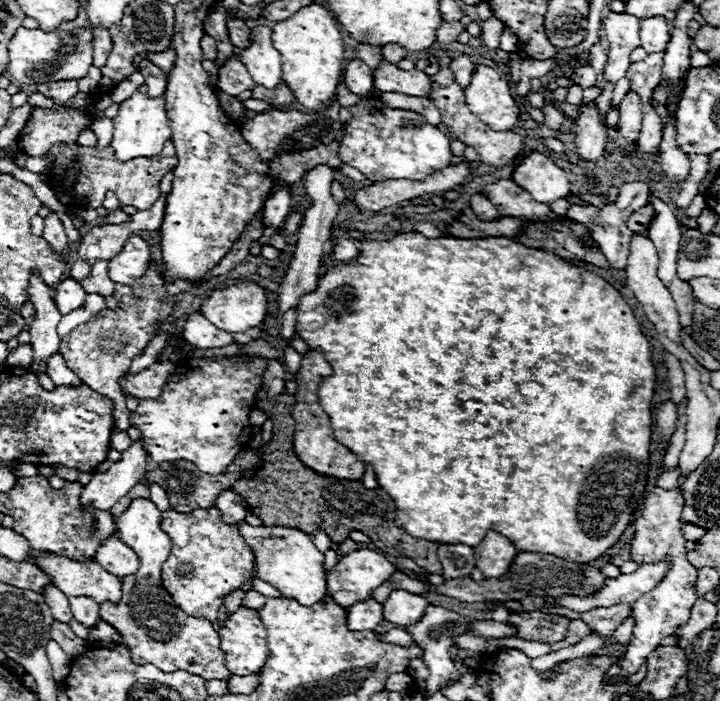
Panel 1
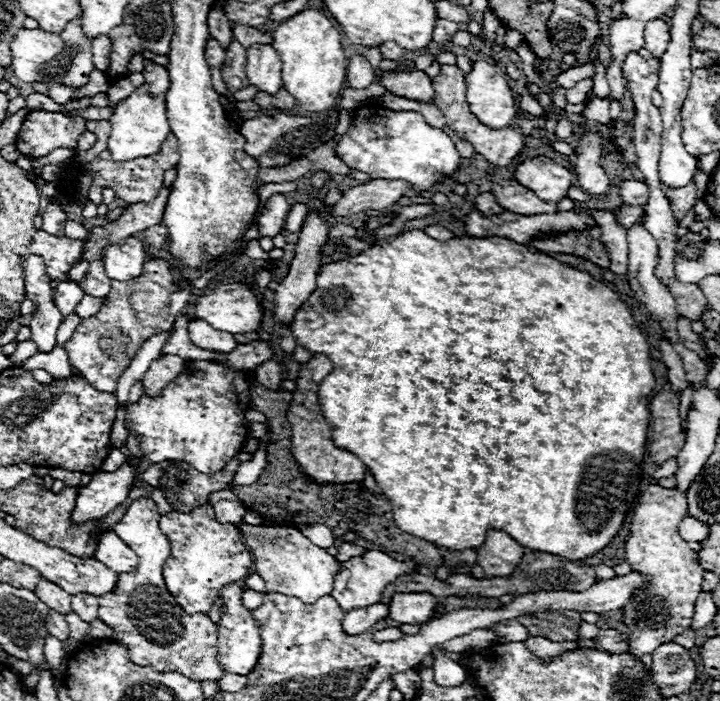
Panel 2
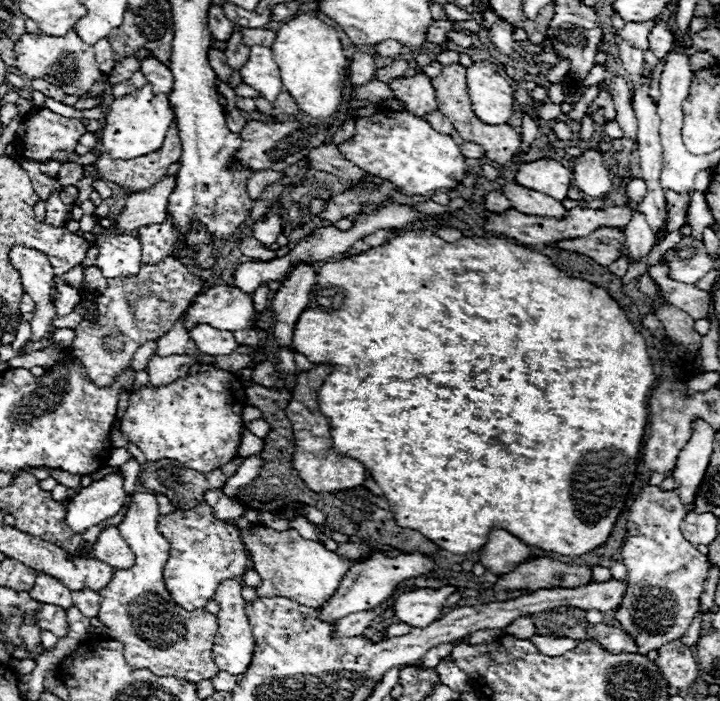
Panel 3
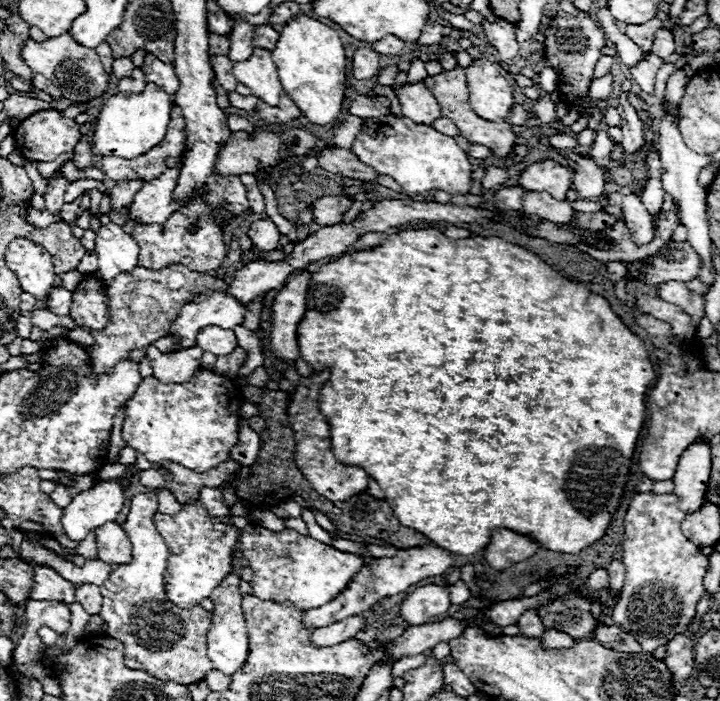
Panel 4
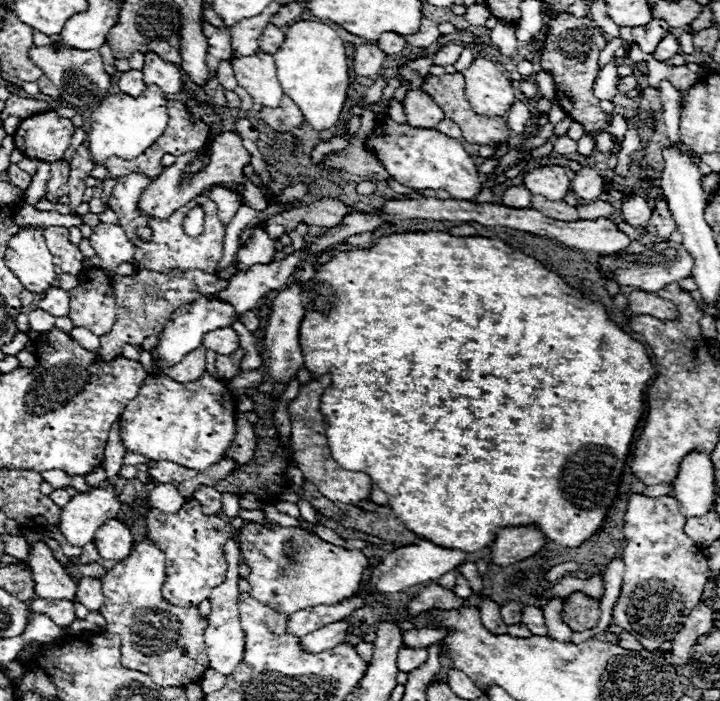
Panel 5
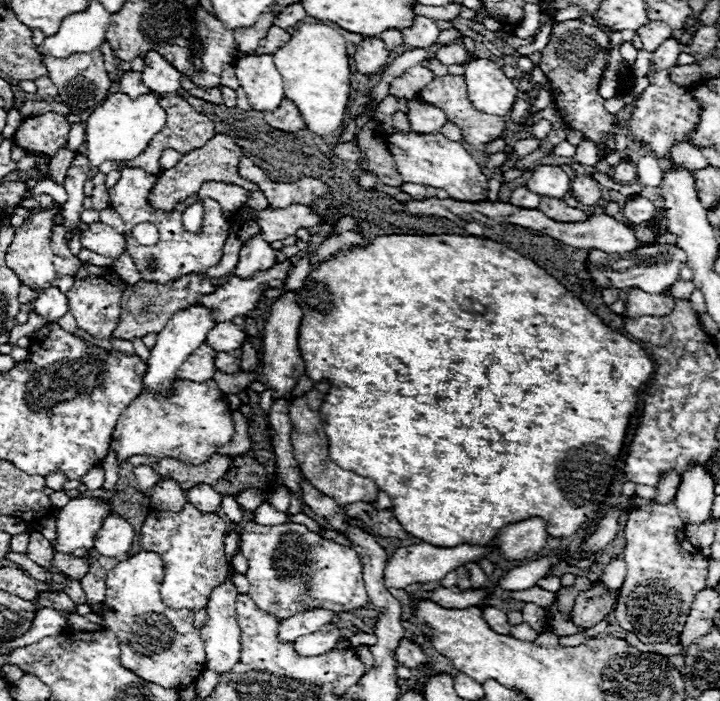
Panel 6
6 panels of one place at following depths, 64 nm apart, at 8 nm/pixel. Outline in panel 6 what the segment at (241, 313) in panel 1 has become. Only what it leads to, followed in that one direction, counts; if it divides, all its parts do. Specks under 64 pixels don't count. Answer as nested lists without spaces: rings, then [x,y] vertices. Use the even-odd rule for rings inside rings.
[[[190,306],[182,312],[176,312],[174,318],[170,318],[170,324],[166,324],[166,328],[158,334],[156,346],[150,350],[148,370],[146,370],[146,376],[142,378],[142,386],[154,392],[156,396],[170,396],[172,384],[176,382],[176,370],[186,360],[186,356],[190,356],[200,344],[206,342],[206,334],[214,326],[216,322],[212,320],[212,312],[202,306]]]

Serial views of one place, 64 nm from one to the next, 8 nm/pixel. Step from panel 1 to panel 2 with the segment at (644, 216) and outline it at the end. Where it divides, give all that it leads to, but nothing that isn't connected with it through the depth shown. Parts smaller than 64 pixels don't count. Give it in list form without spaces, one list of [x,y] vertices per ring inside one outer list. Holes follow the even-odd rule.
[[[622,204],[614,210],[614,216],[616,216],[616,222],[624,228],[630,228],[634,222],[642,222],[642,216],[644,216],[644,210],[642,206],[628,206],[628,204]]]

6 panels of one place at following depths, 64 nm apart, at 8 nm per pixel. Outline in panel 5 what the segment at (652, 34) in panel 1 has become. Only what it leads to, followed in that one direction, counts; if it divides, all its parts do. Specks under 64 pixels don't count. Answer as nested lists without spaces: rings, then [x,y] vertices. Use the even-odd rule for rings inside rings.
[[[666,34],[666,36],[660,40],[660,44],[658,44],[658,48],[654,50],[652,56],[654,56],[656,60],[670,60],[670,58],[674,58],[678,52],[680,52],[678,40],[676,40],[672,34]]]

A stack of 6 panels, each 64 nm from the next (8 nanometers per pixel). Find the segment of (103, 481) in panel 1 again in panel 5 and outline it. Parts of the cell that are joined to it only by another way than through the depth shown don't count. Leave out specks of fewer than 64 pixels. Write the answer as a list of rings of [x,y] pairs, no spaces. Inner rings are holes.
[[[94,488],[92,492],[84,492],[84,494],[74,496],[74,498],[62,508],[58,528],[60,528],[60,532],[64,534],[64,538],[68,540],[68,544],[82,548],[82,546],[86,546],[88,542],[94,540],[96,530],[98,530],[102,524],[106,524],[106,520],[116,518],[116,514],[120,512],[120,506],[122,506],[122,502],[118,500],[114,488]]]

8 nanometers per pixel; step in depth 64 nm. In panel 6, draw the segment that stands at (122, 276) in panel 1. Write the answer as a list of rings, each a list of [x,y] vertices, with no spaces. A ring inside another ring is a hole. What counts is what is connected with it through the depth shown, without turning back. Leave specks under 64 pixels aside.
[[[94,222],[94,224],[88,224],[88,228],[80,234],[80,244],[96,254],[102,254],[102,256],[108,256],[108,258],[118,258],[126,246],[124,242],[124,236],[104,224],[104,222]]]

